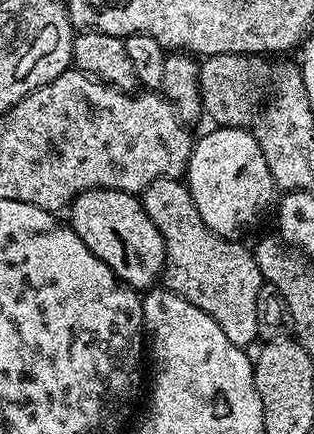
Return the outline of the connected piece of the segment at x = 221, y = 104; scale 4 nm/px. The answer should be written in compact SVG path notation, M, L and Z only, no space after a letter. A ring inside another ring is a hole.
M210 55L199 60L198 85L204 115L212 118L216 127L247 128L253 122L270 91L270 75L268 79L264 63L258 55Z

